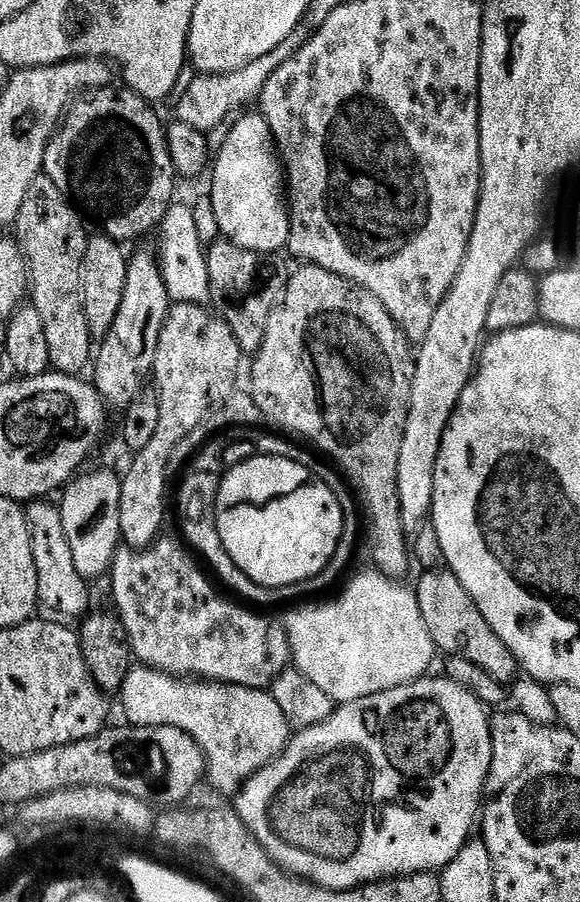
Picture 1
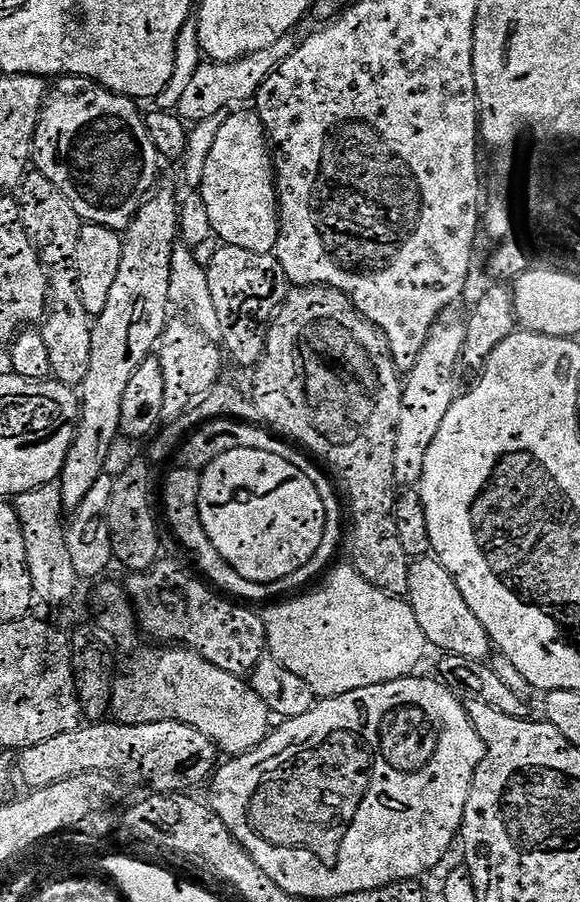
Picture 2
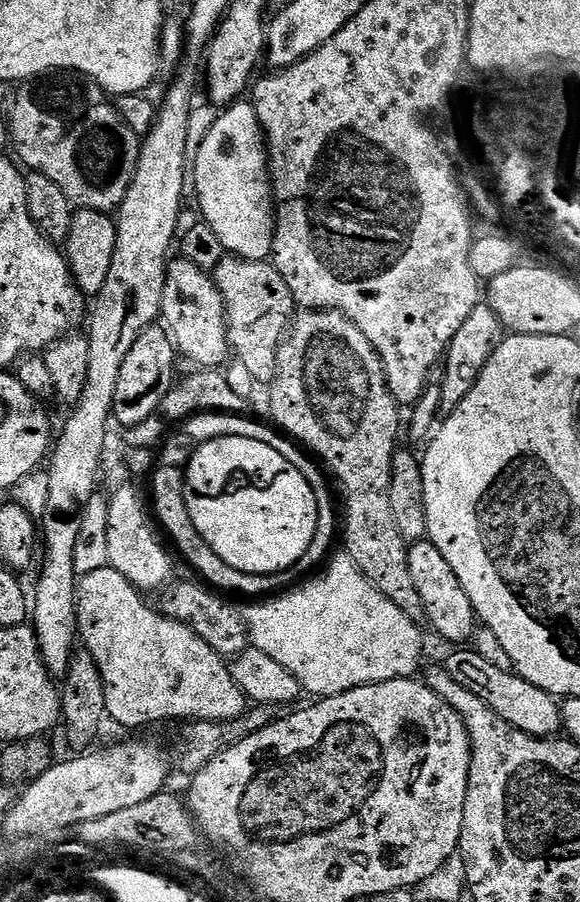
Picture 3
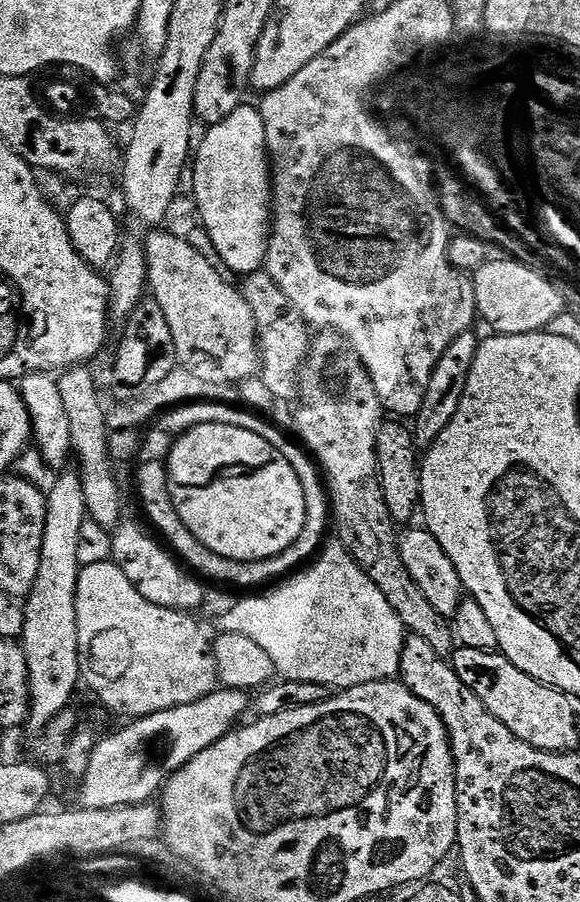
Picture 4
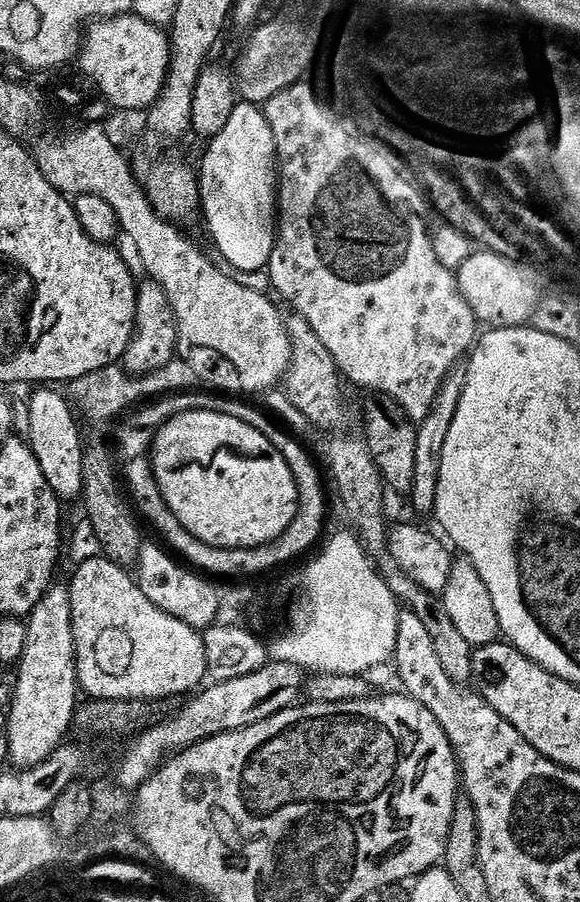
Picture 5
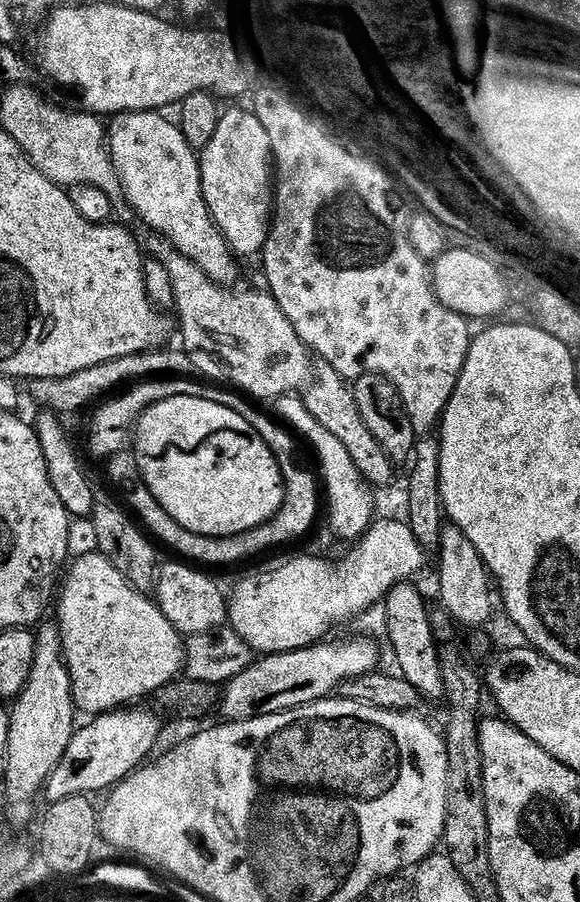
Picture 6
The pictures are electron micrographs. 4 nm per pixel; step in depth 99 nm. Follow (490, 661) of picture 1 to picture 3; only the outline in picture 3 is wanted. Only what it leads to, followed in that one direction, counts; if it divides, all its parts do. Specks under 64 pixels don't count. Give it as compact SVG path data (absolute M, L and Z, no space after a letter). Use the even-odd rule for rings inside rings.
M427 538L417 540L408 549L408 561L410 562L410 575L414 578L414 586L418 586L418 594L422 598L427 623L437 624L438 627L444 628L445 638L453 640L456 643L453 645L463 645L460 644L463 640L471 641L478 628L478 617L472 608L470 598L466 598L466 590L462 590L462 582L458 582L454 570L450 570L450 562L442 558L442 550L438 550L438 546L434 546Z

